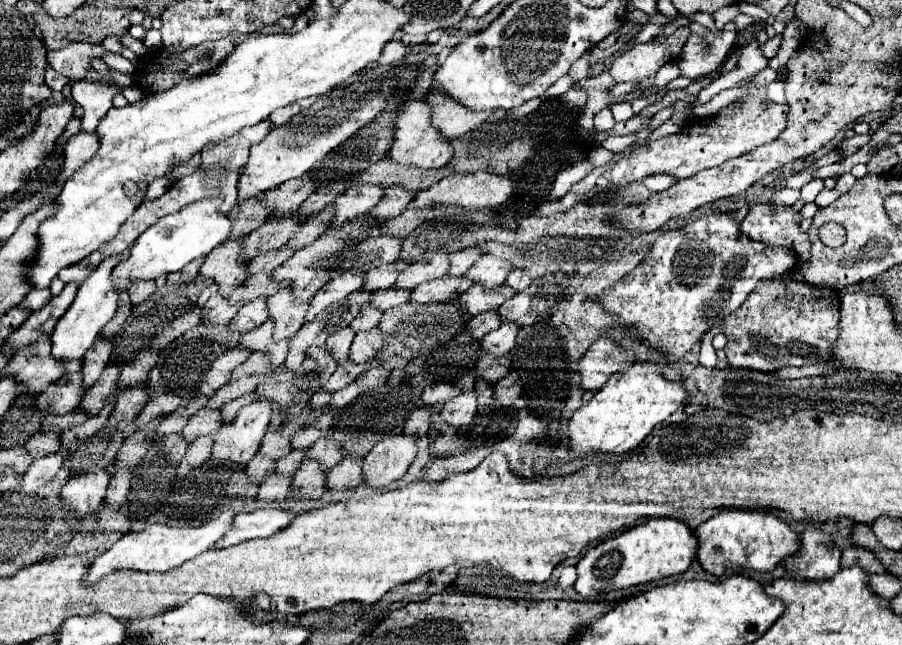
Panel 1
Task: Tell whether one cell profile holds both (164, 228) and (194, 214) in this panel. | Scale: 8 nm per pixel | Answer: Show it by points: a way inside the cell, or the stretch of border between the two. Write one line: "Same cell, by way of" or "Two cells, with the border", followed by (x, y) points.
Same cell, by way of (179, 221)

